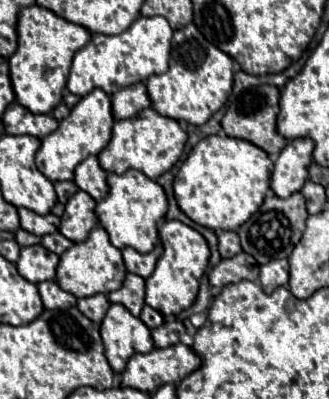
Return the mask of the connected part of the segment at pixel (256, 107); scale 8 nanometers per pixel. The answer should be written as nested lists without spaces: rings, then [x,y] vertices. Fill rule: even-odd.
[[[258,85],[252,87],[248,91],[244,91],[236,103],[232,103],[222,119],[222,129],[226,131],[226,135],[230,137],[238,137],[238,139],[246,139],[254,145],[258,145],[260,149],[264,149],[268,155],[276,157],[280,155],[280,151],[286,147],[286,139],[276,131],[276,117],[280,111],[280,89],[274,85]]]

